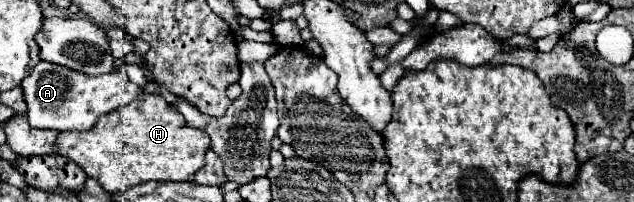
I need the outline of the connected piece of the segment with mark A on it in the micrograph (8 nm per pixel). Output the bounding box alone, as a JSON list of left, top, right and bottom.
[21,60,143,132]

